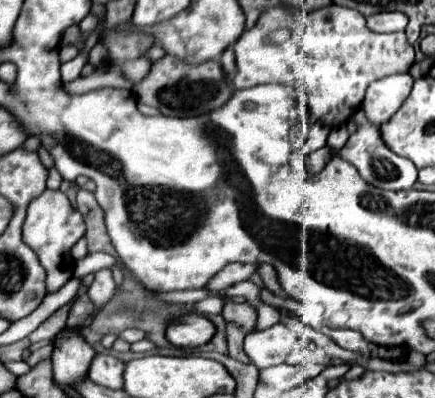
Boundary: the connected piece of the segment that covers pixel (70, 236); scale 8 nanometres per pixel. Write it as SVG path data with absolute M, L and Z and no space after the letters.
M45 190L39 198L35 198L27 208L27 218L23 222L23 242L35 250L41 265L46 270L47 294L57 292L67 280L73 278L75 260L72 258L73 244L85 234L85 222L81 214L71 206L67 198L59 190Z

